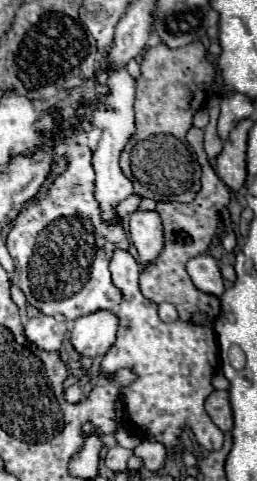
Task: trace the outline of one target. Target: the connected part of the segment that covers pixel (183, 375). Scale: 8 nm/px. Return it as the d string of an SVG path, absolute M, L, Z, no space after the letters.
M114 249L110 259L110 273L112 283L122 293L122 303L116 309L120 325L116 343L104 355L98 375L114 379L116 371L120 369L132 369L138 375L128 387L120 389L128 413L124 425L136 435L150 433L158 443L166 447L166 459L174 455L174 449L186 427L190 427L196 441L204 445L204 449L220 449L224 435L204 411L204 401L214 391L212 377L220 363L214 329L188 321L160 321L156 305L148 301L138 287L140 267L126 249Z

